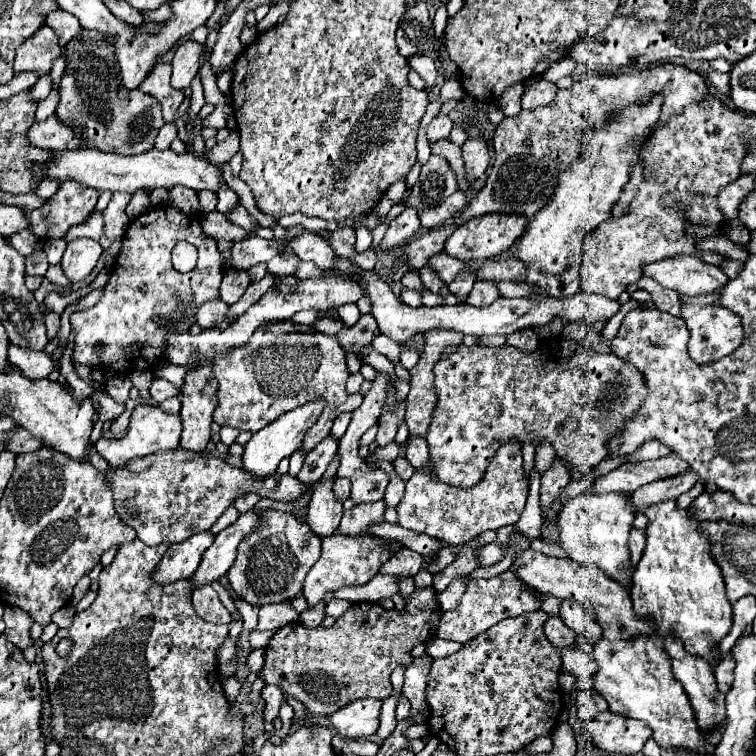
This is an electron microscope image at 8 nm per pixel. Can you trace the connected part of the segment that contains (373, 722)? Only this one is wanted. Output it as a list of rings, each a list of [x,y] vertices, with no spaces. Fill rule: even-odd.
[[[376,699],[352,701],[338,709],[336,713],[326,715],[326,719],[338,735],[346,739],[364,739],[376,733],[380,705],[382,703]]]

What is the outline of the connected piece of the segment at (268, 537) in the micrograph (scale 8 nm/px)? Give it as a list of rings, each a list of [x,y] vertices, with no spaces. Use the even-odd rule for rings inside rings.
[[[268,509],[258,531],[250,533],[238,549],[238,557],[228,571],[228,579],[238,597],[252,605],[284,603],[302,593],[304,579],[320,557],[320,537],[292,513]]]

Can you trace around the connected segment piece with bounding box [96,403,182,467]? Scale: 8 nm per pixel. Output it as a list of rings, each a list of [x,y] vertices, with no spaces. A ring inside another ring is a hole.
[[[136,405],[130,413],[130,423],[128,423],[128,431],[124,437],[120,439],[110,439],[110,437],[102,437],[96,441],[96,451],[114,467],[124,467],[128,465],[132,459],[140,459],[146,457],[150,453],[156,451],[164,451],[164,449],[178,449],[178,441],[180,441],[180,433],[182,433],[182,423],[180,423],[180,415],[172,415],[172,413],[164,413],[160,407],[154,405]]]

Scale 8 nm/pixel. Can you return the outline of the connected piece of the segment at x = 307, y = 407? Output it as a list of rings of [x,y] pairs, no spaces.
[[[316,397],[308,403],[304,403],[302,407],[296,407],[288,413],[284,413],[280,419],[276,419],[272,425],[266,425],[264,429],[256,431],[252,435],[252,439],[244,445],[244,455],[242,455],[242,461],[244,461],[244,467],[246,471],[252,471],[254,475],[270,475],[272,471],[276,471],[278,463],[284,459],[284,457],[290,457],[300,445],[302,445],[302,439],[306,435],[306,431],[318,421],[318,417],[322,415],[326,407],[326,401],[322,397]]]

